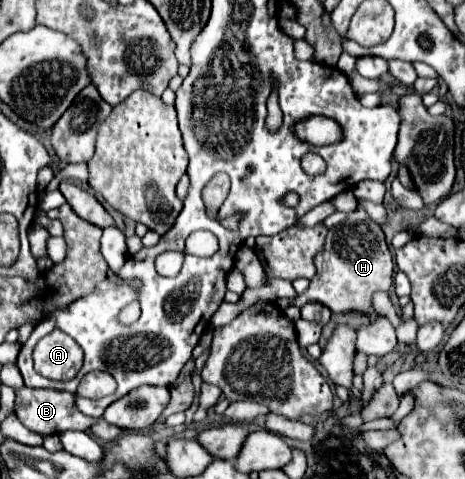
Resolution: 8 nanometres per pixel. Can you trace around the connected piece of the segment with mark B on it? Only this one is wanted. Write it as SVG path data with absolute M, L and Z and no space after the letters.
M30 387L16 389L16 415L22 421L22 425L40 435L56 435L68 429L86 431L96 423L96 419L90 419L88 415L76 411L76 395L56 389L30 389Z

